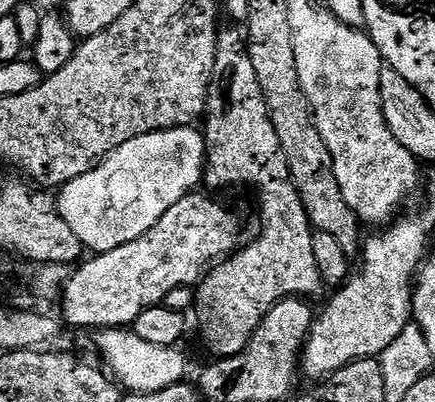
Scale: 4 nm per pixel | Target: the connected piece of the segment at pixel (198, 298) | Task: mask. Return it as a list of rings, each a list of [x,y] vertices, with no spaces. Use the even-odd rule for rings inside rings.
[[[221,27],[216,43],[216,57],[212,81],[208,87],[208,102],[202,117],[204,134],[204,174],[203,183],[212,188],[236,188],[239,184],[256,184],[256,196],[260,199],[260,233],[252,241],[219,261],[208,269],[203,280],[195,285],[196,324],[200,327],[200,336],[204,344],[213,352],[213,357],[233,356],[250,342],[254,330],[262,322],[265,314],[278,302],[291,296],[313,298],[325,287],[324,279],[318,274],[314,263],[314,242],[312,224],[298,198],[298,190],[292,185],[290,166],[282,146],[278,142],[278,130],[270,122],[270,110],[266,98],[262,98],[262,86],[258,86],[258,73],[250,63],[248,42],[243,31],[236,28]]]

